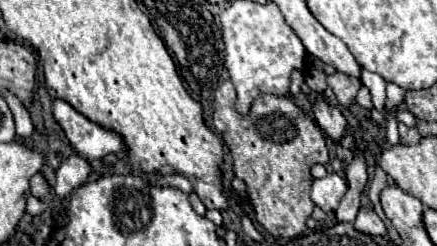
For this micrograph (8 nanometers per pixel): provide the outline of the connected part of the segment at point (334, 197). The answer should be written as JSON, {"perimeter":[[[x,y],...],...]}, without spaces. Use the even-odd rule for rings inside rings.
{"perimeter":[[[329,174],[321,180],[313,180],[311,186],[311,200],[323,210],[323,212],[333,212],[337,210],[341,198],[347,192],[347,182],[339,178],[337,174]]]}

